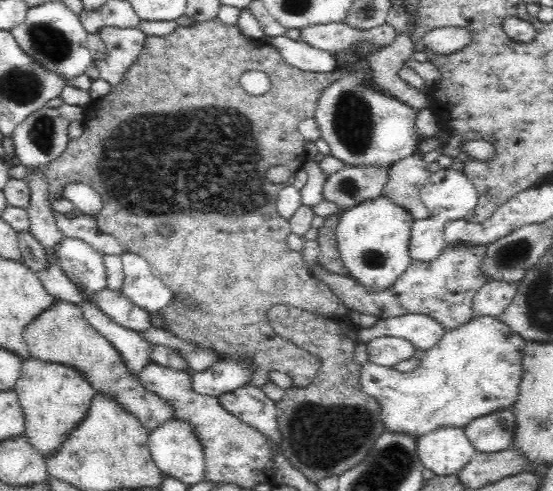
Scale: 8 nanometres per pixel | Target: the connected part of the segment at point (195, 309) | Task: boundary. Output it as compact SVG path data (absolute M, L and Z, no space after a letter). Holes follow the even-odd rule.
M215 17L215 18L214 18L214 19L213 19L213 20L210 20L210 21L209 21L209 22L200 22L200 23L197 23L197 24L195 24L195 25L193 25L193 26L192 26L192 27L183 27L183 26L181 26L181 27L177 27L177 28L176 28L176 29L175 29L175 31L173 31L173 32L171 32L171 33L169 33L169 34L167 34L167 36L145 36L145 40L144 40L144 44L143 44L143 48L141 48L141 52L139 52L139 56L137 56L137 60L135 60L135 62L133 62L133 64L131 64L131 66L129 66L129 68L127 68L127 72L125 72L125 74L124 74L124 75L123 75L123 80L121 80L121 82L119 82L119 84L118 84L118 85L117 85L117 86L114 86L114 87L113 87L113 88L112 88L112 89L111 89L111 90L110 90L110 92L109 92L109 93L108 93L108 94L107 94L107 95L105 95L105 96L104 96L104 97L101 97L101 98L100 98L100 99L98 99L98 100L92 100L92 102L91 102L91 103L92 103L92 104L93 104L93 106L91 106L91 112L93 112L93 114L95 114L95 116L96 116L96 117L93 117L93 118L92 118L92 119L91 119L91 118L87 118L87 120L85 120L85 121L83 121L83 124L84 124L84 128L85 128L85 130L84 130L84 132L83 132L83 134L82 134L82 135L81 135L81 136L80 136L80 137L79 137L79 138L78 138L78 139L75 139L75 140L74 140L74 141L70 141L70 142L69 142L69 143L68 143L68 146L67 146L67 148L65 148L65 152L63 152L63 154L61 154L61 156L60 156L60 157L59 157L59 158L56 158L56 159L55 159L55 160L54 160L54 161L53 161L53 162L50 162L50 163L49 163L49 164L48 164L48 167L47 167L47 168L46 168L46 169L45 169L45 170L44 170L44 173L45 173L45 176L46 176L46 178L48 178L48 181L49 181L49 188L48 188L48 189L49 189L49 192L48 192L48 195L49 195L49 196L50 196L50 200L51 200L51 201L54 201L54 200L59 200L59 198L63 198L63 197L64 197L64 196L63 196L63 188L65 188L65 186L67 186L67 184L69 184L69 182L81 182L81 183L85 183L85 184L88 184L88 185L89 185L89 186L90 186L90 188L91 188L91 189L95 189L95 191L97 191L97 193L99 193L99 196L100 196L100 197L101 197L101 210L99 210L99 214L97 214L97 216L95 216L95 217L94 217L94 218L95 218L95 221L97 221L97 228L99 228L99 230L101 230L101 231L103 231L103 232L104 232L104 233L107 233L107 234L110 234L110 235L113 235L113 237L115 237L115 238L116 238L116 241L117 241L117 242L118 242L118 243L119 243L119 244L120 244L120 245L121 245L121 248L122 248L122 249L123 249L123 250L124 250L124 252L133 252L133 253L135 253L135 254L139 254L139 256L142 256L142 257L143 257L143 258L145 258L145 260L147 260L147 261L148 261L148 263L149 263L149 264L150 264L150 268L151 268L151 269L152 269L152 270L153 270L153 273L154 273L154 275L155 275L155 276L157 276L157 277L160 277L160 279L161 279L161 282L164 282L164 283L165 283L165 284L166 284L166 285L167 285L167 286L168 286L168 287L169 287L169 288L170 288L170 291L171 291L171 292L172 292L172 294L174 294L174 295L173 295L173 296L172 296L172 300L171 300L171 302L170 302L170 303L169 303L169 304L167 304L167 306L164 306L164 307L163 307L163 308L162 308L162 309L161 309L161 310L160 310L160 314L162 314L162 317L163 317L163 318L164 318L164 322L166 322L166 325L167 325L167 328L166 328L166 330L169 330L169 331L170 331L170 332L171 332L171 333L173 333L173 334L174 334L174 335L175 335L175 336L178 336L178 337L179 337L179 338L182 338L182 339L183 339L183 341L188 341L188 342L189 342L189 343L190 343L190 344L191 344L191 345L193 345L193 346L199 346L199 347L200 347L200 348L202 348L202 349L203 349L203 350L211 350L211 351L212 351L212 352L213 352L213 353L214 353L214 354L215 354L215 355L216 355L216 356L217 356L217 357L218 357L218 361L219 361L219 362L225 362L225 361L227 361L227 362L231 362L231 360L234 360L234 362L248 362L248 364L250 364L250 368L252 368L252 370L251 370L251 371L250 371L250 372L249 372L249 373L248 373L248 374L250 374L250 378L249 378L249 379L248 379L248 380L250 380L250 382L249 382L249 383L248 383L248 385L251 385L251 386L255 386L255 387L259 387L259 388L261 388L261 387L263 387L263 386L265 386L265 384L269 384L269 382L270 382L270 380L269 380L269 378L268 378L268 375L269 375L269 373L270 373L270 372L271 372L271 371L274 371L274 370L276 370L276 371L281 371L281 372L283 372L283 373L285 373L285 374L287 374L287 375L289 375L289 376L290 376L290 377L291 377L291 380L293 380L293 388L297 388L297 387L299 387L299 388L303 388L303 387L309 387L309 386L310 386L310 385L311 385L311 384L312 384L312 383L313 383L313 382L314 382L314 381L315 381L315 378L317 378L317 374L319 374L319 372L318 372L318 371L319 371L319 368L321 368L321 362L323 362L323 361L321 361L321 359L319 359L319 358L318 358L318 357L315 357L315 355L311 355L311 353L309 353L309 352L307 352L307 351L305 351L305 350L303 350L303 348L299 348L299 347L297 347L297 345L295 345L295 343L291 343L291 341L287 341L287 339L286 339L286 338L283 338L283 337L279 337L279 336L277 336L277 334L276 334L276 332L275 332L275 331L274 331L274 330L273 330L273 327L272 327L272 326L271 326L271 325L270 325L270 324L269 324L269 321L270 321L270 320L269 320L269 317L268 317L268 312L269 312L269 309L270 309L270 308L271 308L271 307L272 307L272 306L275 306L275 305L280 305L280 304L284 304L284 305L291 305L291 306L294 306L294 307L299 307L299 308L302 308L302 309L303 309L303 310L306 310L306 311L307 311L307 312L314 312L314 313L315 313L315 314L320 314L320 315L321 315L321 316L327 316L327 317L342 317L342 316L346 316L346 315L347 315L347 314L348 314L348 313L349 313L349 312L350 312L350 310L349 310L349 308L347 308L347 307L346 307L346 306L345 306L345 305L344 305L344 304L343 304L343 303L342 303L342 302L341 302L341 301L340 301L340 300L339 300L339 299L338 299L338 298L337 298L337 296L335 296L335 294L333 294L333 292L331 292L331 289L329 289L329 288L327 288L327 287L325 287L325 285L323 285L323 283L319 283L319 281L317 281L317 279L315 279L315 278L314 278L314 277L309 277L309 273L307 273L307 270L306 270L306 264L305 264L305 263L304 263L304 260L303 260L303 257L302 257L302 254L301 254L301 253L300 253L300 252L297 252L297 251L295 251L295 250L293 250L293 249L292 249L292 248L291 248L291 247L290 247L290 246L289 246L289 243L288 243L288 236L289 236L289 235L290 235L290 234L291 234L291 233L292 233L292 230L291 230L291 227L290 227L290 223L289 223L289 222L287 222L287 221L286 221L286 220L285 220L285 219L283 219L283 217L281 217L281 215L280 215L280 214L279 214L279 211L278 211L278 210L277 210L277 209L276 209L276 200L277 200L277 197L278 197L278 192L279 192L279 191L280 191L280 190L281 190L281 189L282 189L282 188L283 188L283 187L284 187L284 186L285 186L285 185L287 185L287 183L288 183L288 184L292 184L292 182L293 182L293 177L294 177L294 174L295 174L295 173L296 173L296 172L297 172L297 171L298 171L298 170L299 170L299 169L301 169L301 168L302 168L302 164L303 164L303 163L304 163L304 162L305 162L305 160L306 160L306 159L307 159L307 156L306 156L306 149L305 149L305 144L306 144L306 142L307 142L307 140L306 140L306 138L305 138L305 137L304 137L304 136L303 136L303 135L302 135L302 134L301 134L301 133L300 133L300 132L299 132L299 131L298 131L298 126L299 126L299 123L300 123L300 122L301 122L301 121L302 121L302 120L305 120L305 119L308 119L308 118L311 118L311 117L313 117L313 114L314 114L314 112L315 112L315 102L317 102L317 98L319 98L319 92L321 92L321 90L325 90L325 86L329 86L329 84L331 84L331 82L333 82L333 80L337 80L337 78L339 78L339 76L341 76L341 73L337 73L337 70L335 70L335 71L331 71L331 72L324 72L324 73L314 73L314 72L305 72L305 71L304 71L304 70L299 70L299 68L295 68L295 67L294 67L294 66L291 66L291 65L290 65L290 64L286 64L286 62L285 62L285 61L284 61L284 58L283 58L283 57L282 57L282 56L281 56L281 55L280 55L280 52L279 52L279 51L278 51L278 50L277 50L277 49L276 49L276 48L275 48L275 47L274 47L274 46L271 46L271 45L269 45L269 46L267 46L267 48L264 48L264 49L263 49L263 48L262 48L262 47L261 47L261 42L259 42L259 40L255 40L255 39L251 39L251 38L249 38L249 37L245 37L245 36L244 36L244 35L242 35L242 32L241 32L241 31L240 31L240 30L239 30L239 28L238 28L238 27L237 27L237 25L235 25L235 24L225 24L225 23L224 23L224 22L223 22L223 21L222 21L222 20L221 20L221 19L220 19L220 18L219 18L219 17ZM247 70L249 70L249 71L250 71L250 70L260 70L260 71L261 71L261 72L264 72L264 73L265 73L265 74L267 74L267 75L269 75L269 78L270 78L270 81L271 81L271 88L270 88L270 89L269 89L269 90L267 90L267 92L265 92L265 94L261 94L261 96L251 96L251 94L247 94L247 92L245 92L245 90L243 90L243 88L241 88L241 86L239 86L239 82L240 82L240 78L241 78L241 75L242 75L242 74L243 74L243 73L244 73L244 72L247 72ZM231 150L241 150L241 154L235 154L235 160L231 160ZM277 165L281 165L281 166L287 166L287 168L289 168L289 170L290 170L290 172L291 172L291 176L290 176L290 178L289 178L289 180L288 180L288 182L287 182L287 183L285 183L285 184L281 184L281 183L278 183L278 184L274 184L274 183L271 183L271 182L269 182L269 180L265 180L265 174L267 174L267 170L268 170L268 168L269 168L269 167L270 167L270 166L277 166ZM161 228L171 228L171 234L169 234L169 236L163 236L163 232L161 232Z

